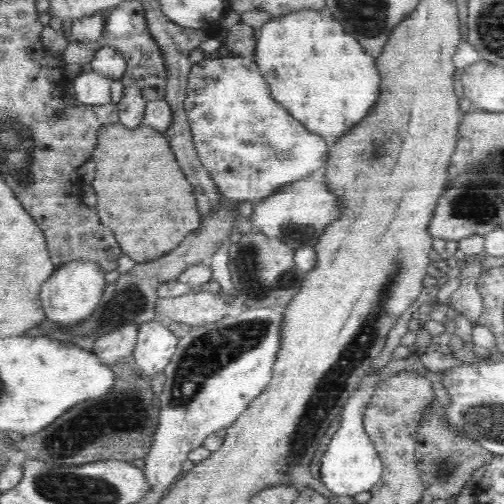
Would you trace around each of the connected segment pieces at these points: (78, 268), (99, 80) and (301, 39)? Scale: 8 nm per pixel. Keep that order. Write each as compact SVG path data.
M74 261L56 269L52 278L44 282L40 292L46 320L50 320L54 326L64 330L83 324L98 310L106 287L104 273L90 262Z
M81 72L74 80L76 98L84 104L108 104L111 96L111 82L100 73Z
M327 11L292 14L286 18L274 17L272 22L258 30L254 59L268 82L272 98L276 98L292 118L302 122L308 132L314 132L322 138L336 136L339 139L359 128L383 93L384 80L375 58Z

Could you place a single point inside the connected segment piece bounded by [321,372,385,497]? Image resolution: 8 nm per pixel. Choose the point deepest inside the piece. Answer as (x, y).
(352, 464)

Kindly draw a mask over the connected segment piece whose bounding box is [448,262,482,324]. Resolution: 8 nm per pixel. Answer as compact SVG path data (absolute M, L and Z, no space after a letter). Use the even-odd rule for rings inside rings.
M479 263L468 266L467 274L461 277L460 290L450 294L448 304L456 314L462 314L471 323L477 323L482 310L482 297L477 289L477 278L481 272Z

